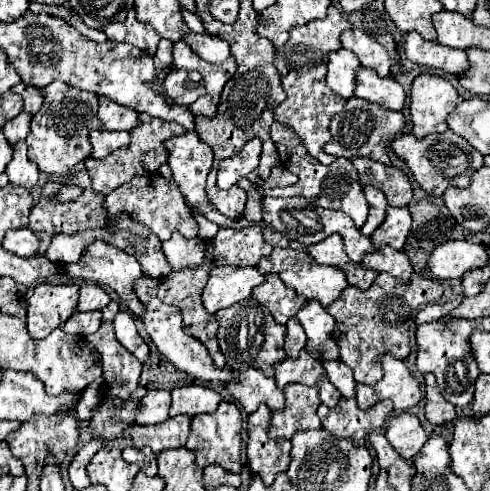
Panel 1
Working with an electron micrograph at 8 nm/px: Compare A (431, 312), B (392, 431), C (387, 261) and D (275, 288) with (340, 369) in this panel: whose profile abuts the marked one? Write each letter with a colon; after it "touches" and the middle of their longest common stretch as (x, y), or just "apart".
A: apart
B: apart
C: apart
D: apart

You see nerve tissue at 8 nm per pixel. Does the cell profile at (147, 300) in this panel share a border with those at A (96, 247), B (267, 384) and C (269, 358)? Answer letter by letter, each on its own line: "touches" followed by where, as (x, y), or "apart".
A: touches (137, 295)
B: touches (229, 380)
C: touches (231, 369)

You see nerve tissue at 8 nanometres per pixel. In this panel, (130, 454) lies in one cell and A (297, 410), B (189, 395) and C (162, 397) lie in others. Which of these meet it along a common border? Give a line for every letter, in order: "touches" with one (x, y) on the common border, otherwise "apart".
A: apart
B: apart
C: apart

